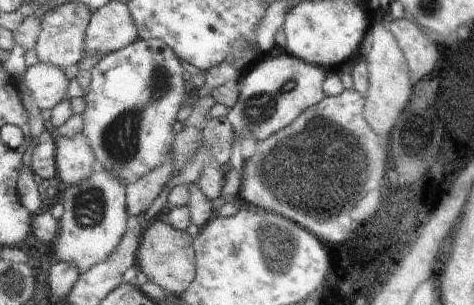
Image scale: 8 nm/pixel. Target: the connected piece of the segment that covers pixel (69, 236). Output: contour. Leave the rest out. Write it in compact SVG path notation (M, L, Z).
M96 167L91 179L85 179L81 185L62 188L64 213L59 219L59 241L53 245L59 262L77 267L83 275L95 265L105 263L119 249L129 227L128 184L115 177L109 169Z

